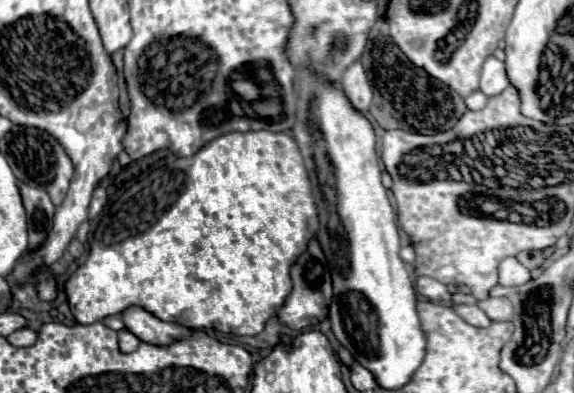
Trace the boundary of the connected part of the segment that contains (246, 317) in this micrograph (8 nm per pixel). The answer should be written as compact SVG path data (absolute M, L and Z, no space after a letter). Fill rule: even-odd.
M271 131L227 133L227 135L221 135L221 137L205 143L195 155L185 157L185 159L179 157L179 159L175 159L175 163L155 169L145 179L141 179L131 189L127 189L109 207L109 211L101 217L101 221L93 233L93 241L89 245L89 257L67 279L65 295L67 295L73 317L81 325L91 325L91 323L103 321L109 315L123 313L131 305L139 305L145 311L159 317L161 321L177 321L177 323L189 325L191 329L217 329L217 331L233 333L233 335L257 335L263 331L265 323L279 311L285 297L289 295L289 291L291 291L289 267L295 263L297 255L301 255L301 251L305 251L307 241L317 233L317 227L319 227L317 207L313 203L311 183L307 177L307 169L303 167L303 157L299 153L295 139L287 133L271 133Z

